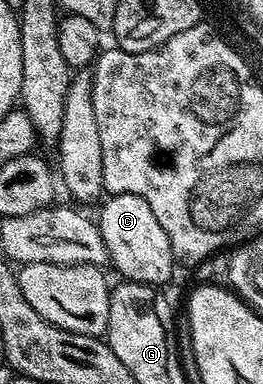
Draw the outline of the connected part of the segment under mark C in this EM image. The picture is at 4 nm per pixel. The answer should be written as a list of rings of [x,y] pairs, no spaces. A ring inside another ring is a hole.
[[[121,193],[111,194],[107,200],[99,206],[101,209],[98,224],[102,243],[106,243],[111,268],[116,268],[121,273],[119,276],[125,281],[164,287],[164,284],[172,277],[174,258],[170,239],[166,239],[166,231],[162,231],[154,211],[150,211],[150,203],[146,203],[146,199],[138,195],[122,195]]]

